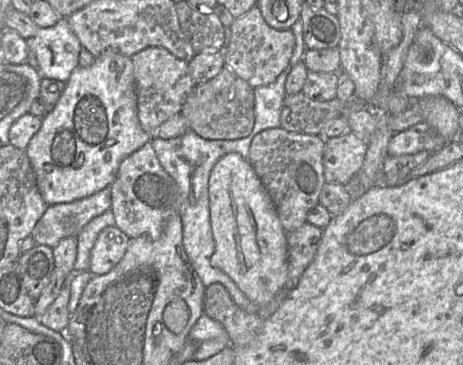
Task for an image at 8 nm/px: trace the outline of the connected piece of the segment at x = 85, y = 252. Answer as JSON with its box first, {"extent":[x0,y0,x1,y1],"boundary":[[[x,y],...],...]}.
{"extent":[74,209,115,271],"boundary":[[[109,209],[103,214],[93,218],[83,227],[77,236],[77,258],[74,265],[75,271],[89,271],[90,254],[99,233],[108,226],[115,226],[113,212]]]}

